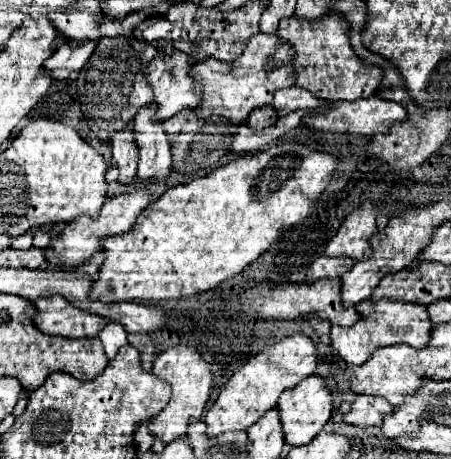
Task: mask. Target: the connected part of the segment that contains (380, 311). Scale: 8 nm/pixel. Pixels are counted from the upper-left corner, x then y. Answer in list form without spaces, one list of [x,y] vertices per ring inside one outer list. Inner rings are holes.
[[[359,302],[357,310],[361,310],[361,322],[355,322],[349,328],[331,326],[331,346],[339,352],[339,356],[353,366],[361,366],[375,348],[391,346],[391,344],[411,344],[421,348],[431,338],[431,320],[426,306],[413,306],[409,302]],[[393,310],[393,314],[391,314]],[[409,318],[409,320],[407,320]]]

